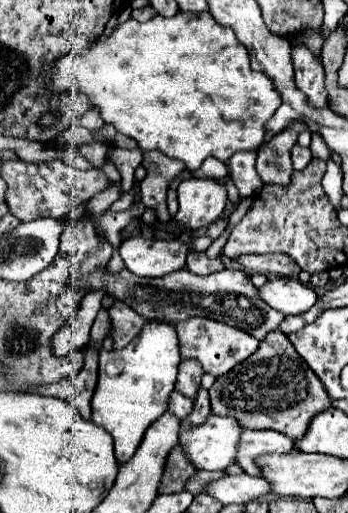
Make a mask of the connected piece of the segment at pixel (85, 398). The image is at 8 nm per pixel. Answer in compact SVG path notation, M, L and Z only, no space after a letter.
M90 347L84 349L84 367L80 373L60 379L58 383L36 387L34 393L58 397L62 401L72 403L86 419L90 419L90 401L92 393L96 389L96 377L98 377L98 353Z

